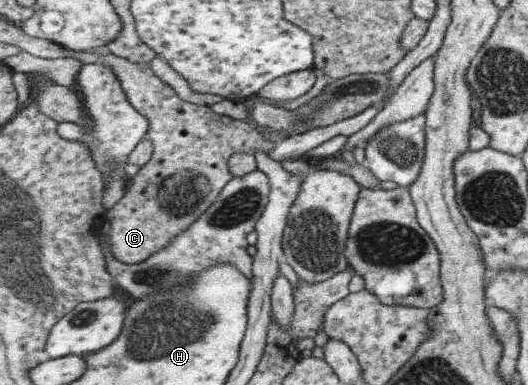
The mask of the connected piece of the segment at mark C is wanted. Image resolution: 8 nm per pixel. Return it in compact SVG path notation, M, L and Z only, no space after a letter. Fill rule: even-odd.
M91 50L88 51L88 64L108 66L122 83L122 88L128 94L128 100L150 121L147 138L151 140L155 149L153 157L130 179L126 196L114 208L107 210L105 215L110 224L111 242L116 258L126 265L140 264L152 257L154 253L164 249L166 245L170 245L169 242L178 233L188 229L214 204L223 192L223 188L235 177L229 166L232 155L240 152L253 153L257 150L270 154L277 143L268 141L246 121L216 114L208 105L182 100L172 86L162 82L160 76L156 76L150 62L130 61L111 53L98 55Z

